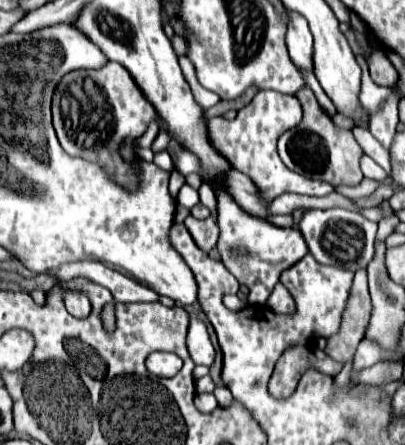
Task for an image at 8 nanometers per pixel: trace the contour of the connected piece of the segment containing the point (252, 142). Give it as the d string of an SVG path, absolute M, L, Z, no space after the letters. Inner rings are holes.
M259 90L257 96L237 112L235 120L211 118L209 120L209 136L213 146L233 164L235 170L247 174L261 190L263 198L269 202L275 196L285 192L307 194L307 196L325 196L331 192L331 184L309 180L297 172L285 168L277 154L277 140L289 128L295 128L301 122L301 104L295 96L287 96L275 90Z

